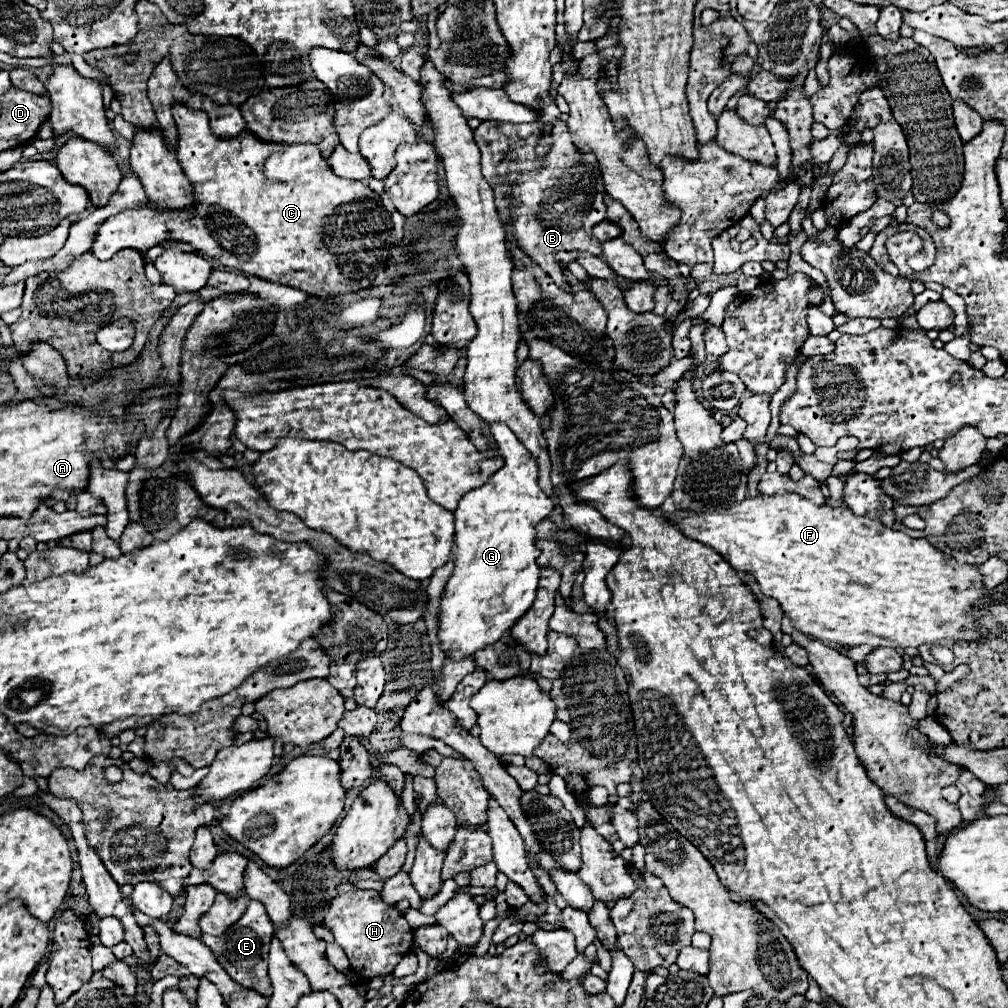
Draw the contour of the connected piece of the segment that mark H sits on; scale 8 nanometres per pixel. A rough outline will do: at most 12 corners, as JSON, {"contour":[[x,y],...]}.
{"contour":[[377,890],[335,896],[323,924],[355,974],[391,976],[411,950]]}

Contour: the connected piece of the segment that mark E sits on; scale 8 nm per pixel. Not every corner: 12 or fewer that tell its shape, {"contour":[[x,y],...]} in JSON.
{"contour":[[259,900],[221,936],[201,934],[237,984],[271,996],[273,922]]}

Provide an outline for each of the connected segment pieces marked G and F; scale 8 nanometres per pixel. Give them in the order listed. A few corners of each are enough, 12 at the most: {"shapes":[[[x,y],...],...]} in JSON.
{"shapes":[[[505,424],[505,464],[455,510],[439,618],[453,660],[533,604],[555,506]],[[797,494],[673,512],[803,634],[997,634],[979,566]]]}

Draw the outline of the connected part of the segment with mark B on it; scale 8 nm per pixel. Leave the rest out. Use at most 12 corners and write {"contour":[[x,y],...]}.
{"contour":[[563,120],[481,122],[475,142],[503,228],[567,286],[601,254],[601,168]]}

